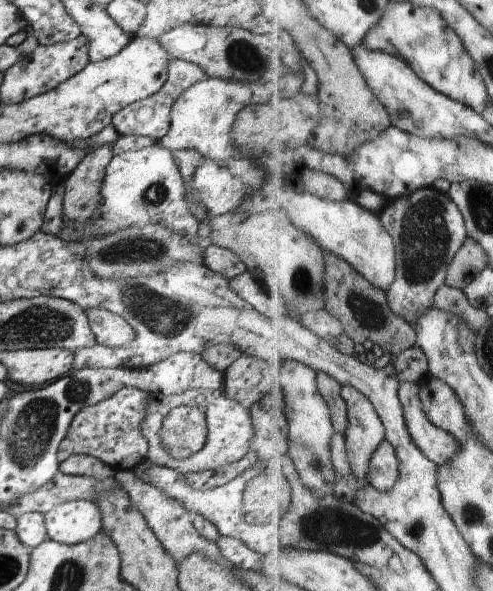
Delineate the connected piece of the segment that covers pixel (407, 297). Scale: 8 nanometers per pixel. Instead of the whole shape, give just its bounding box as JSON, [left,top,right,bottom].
[382,186,468,327]

